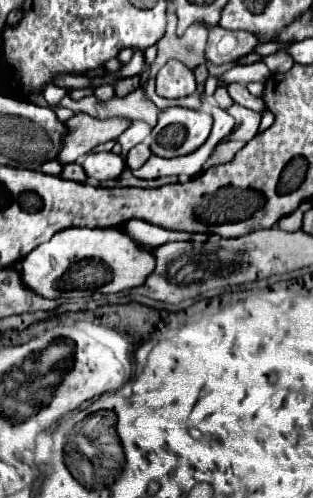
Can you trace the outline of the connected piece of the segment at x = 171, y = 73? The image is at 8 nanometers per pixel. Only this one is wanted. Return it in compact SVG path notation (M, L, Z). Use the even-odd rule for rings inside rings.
M168 61L156 75L156 93L166 99L186 97L196 93L194 73L180 61Z

